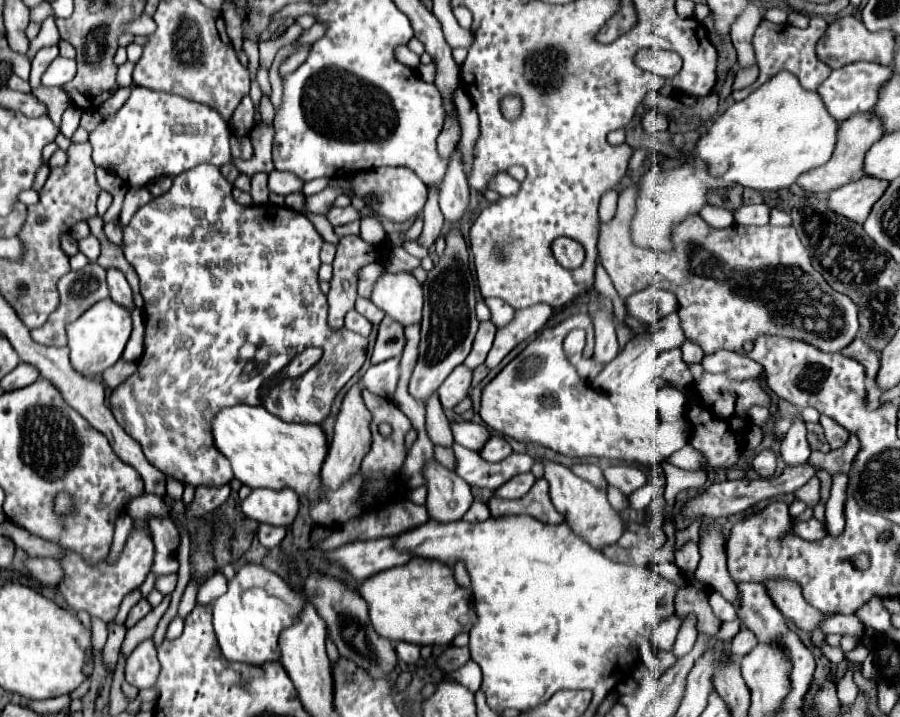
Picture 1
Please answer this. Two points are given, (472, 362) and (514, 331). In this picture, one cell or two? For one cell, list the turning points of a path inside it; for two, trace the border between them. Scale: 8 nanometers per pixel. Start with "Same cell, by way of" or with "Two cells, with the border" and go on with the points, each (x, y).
Two cells, with the border (485, 363), (485, 360), (487, 359), (489, 352), (491, 351), (493, 342), (495, 341), (497, 327)

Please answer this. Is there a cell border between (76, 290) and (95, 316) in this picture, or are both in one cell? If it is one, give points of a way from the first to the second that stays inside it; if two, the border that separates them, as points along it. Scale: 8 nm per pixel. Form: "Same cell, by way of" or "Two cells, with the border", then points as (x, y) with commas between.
Two cells, with the border (68, 347), (66, 327), (72, 321), (77, 320), (79, 316), (82, 316), (93, 304), (109, 297)

